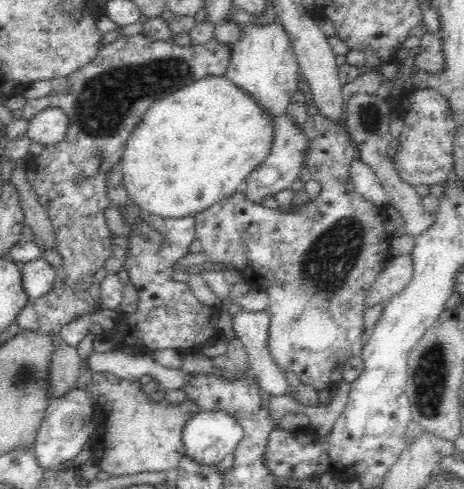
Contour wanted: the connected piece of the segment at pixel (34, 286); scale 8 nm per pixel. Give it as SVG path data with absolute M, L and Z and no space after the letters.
M41 257L21 265L22 284L29 300L36 300L53 287L56 269Z

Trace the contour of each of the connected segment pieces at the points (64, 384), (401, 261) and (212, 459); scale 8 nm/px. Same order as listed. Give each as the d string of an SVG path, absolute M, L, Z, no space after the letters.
M52 333L52 356L51 362L51 388L52 397L58 398L74 389L81 372L82 361L76 350L76 346L68 346L59 336Z
M402 254L402 256L391 256L386 268L371 284L366 296L366 309L375 305L385 305L394 296L410 283L414 272L412 254Z
M224 410L200 411L181 430L185 456L203 464L218 465L241 441L239 422Z

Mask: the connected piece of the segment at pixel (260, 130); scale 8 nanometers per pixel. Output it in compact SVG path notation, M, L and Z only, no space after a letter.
M206 76L152 103L128 137L121 156L123 186L133 206L160 218L196 216L234 194L270 152L274 118L226 76Z

